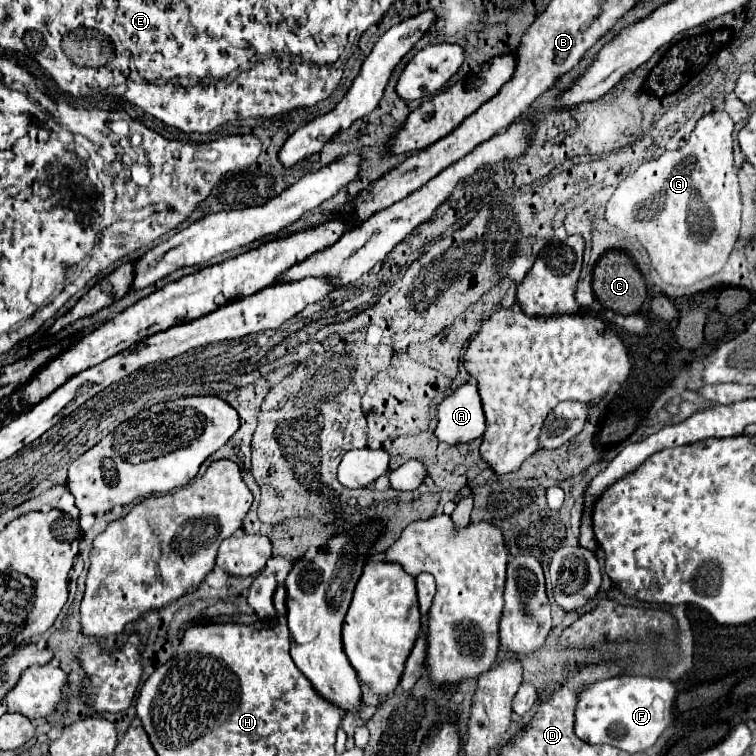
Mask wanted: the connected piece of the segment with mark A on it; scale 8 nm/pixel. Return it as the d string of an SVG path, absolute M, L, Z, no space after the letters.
M466 383L438 405L436 437L448 445L468 443L484 435L486 419L478 387Z

